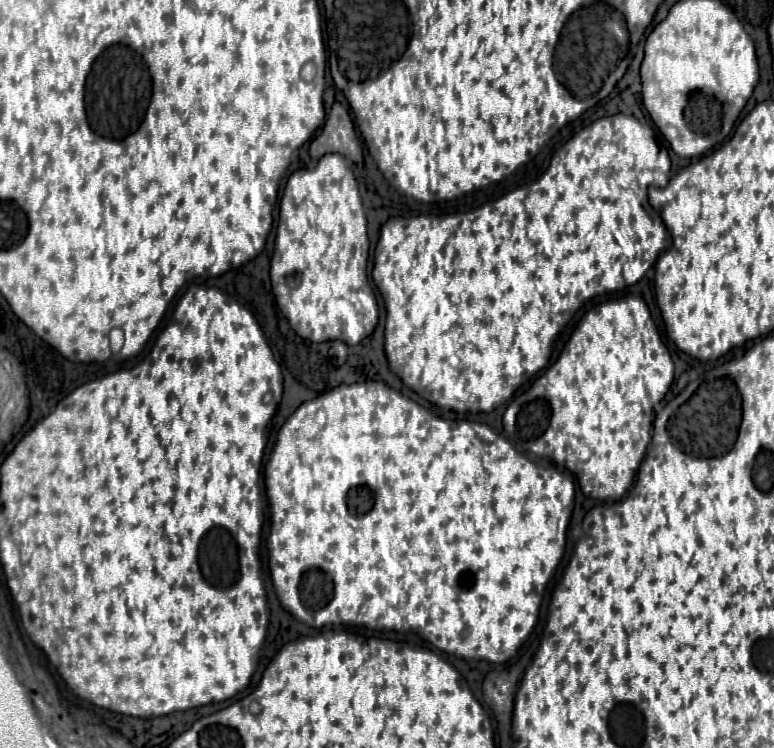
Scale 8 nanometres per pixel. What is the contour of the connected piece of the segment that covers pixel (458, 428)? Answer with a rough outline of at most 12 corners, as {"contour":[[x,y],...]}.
{"contour":[[382,381],[280,427],[310,627],[504,663],[574,477]]}

